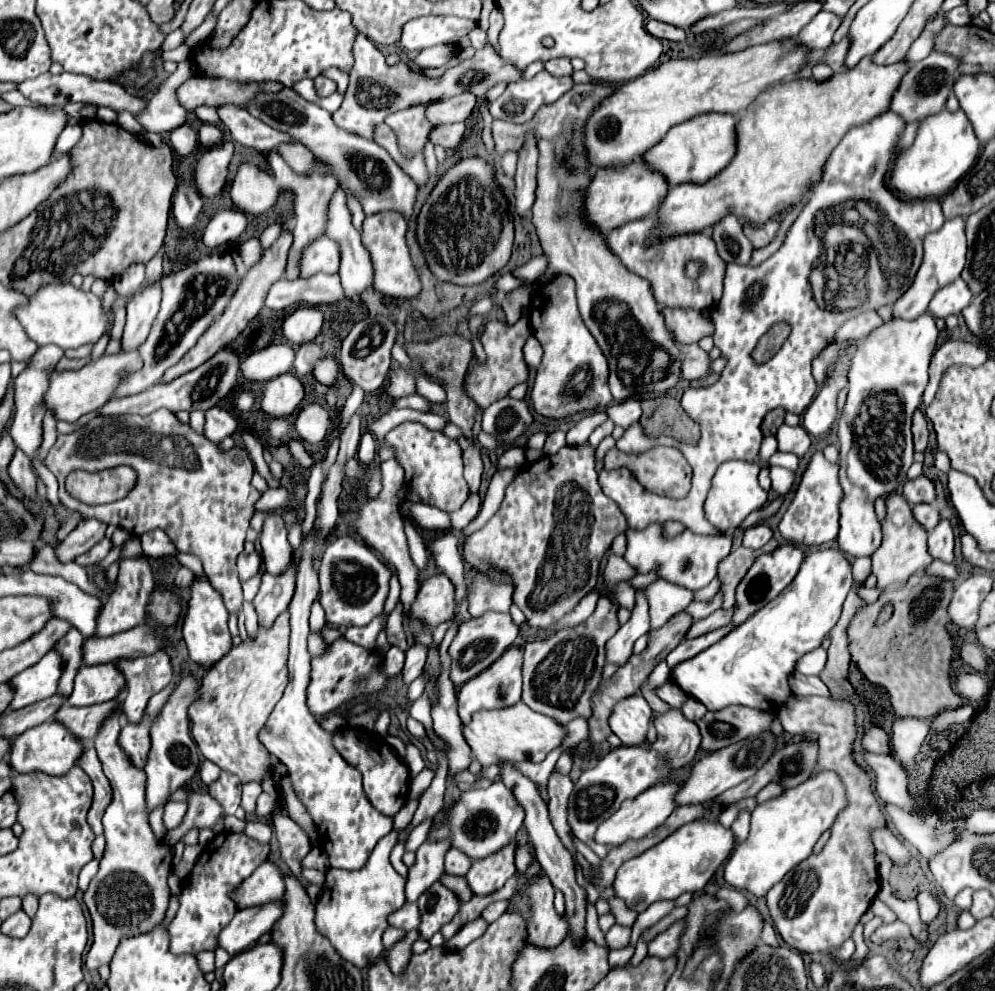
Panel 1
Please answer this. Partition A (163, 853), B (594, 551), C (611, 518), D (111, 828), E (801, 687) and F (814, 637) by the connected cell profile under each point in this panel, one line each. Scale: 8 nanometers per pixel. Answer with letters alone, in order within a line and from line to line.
A D
B C
E
F

